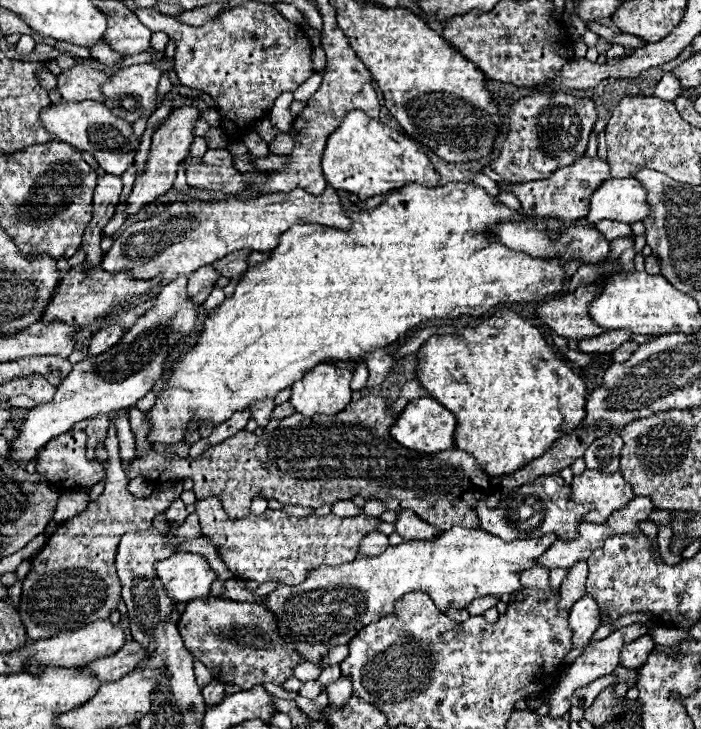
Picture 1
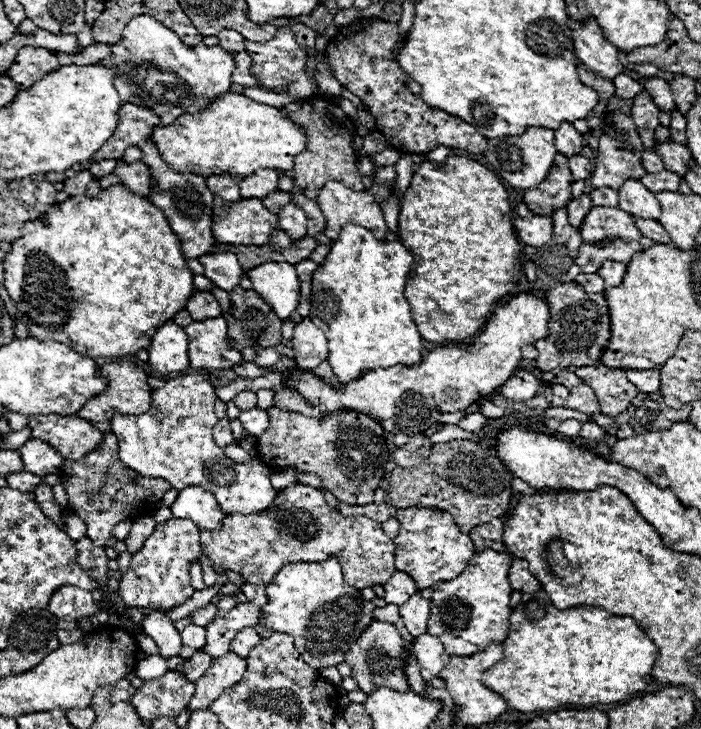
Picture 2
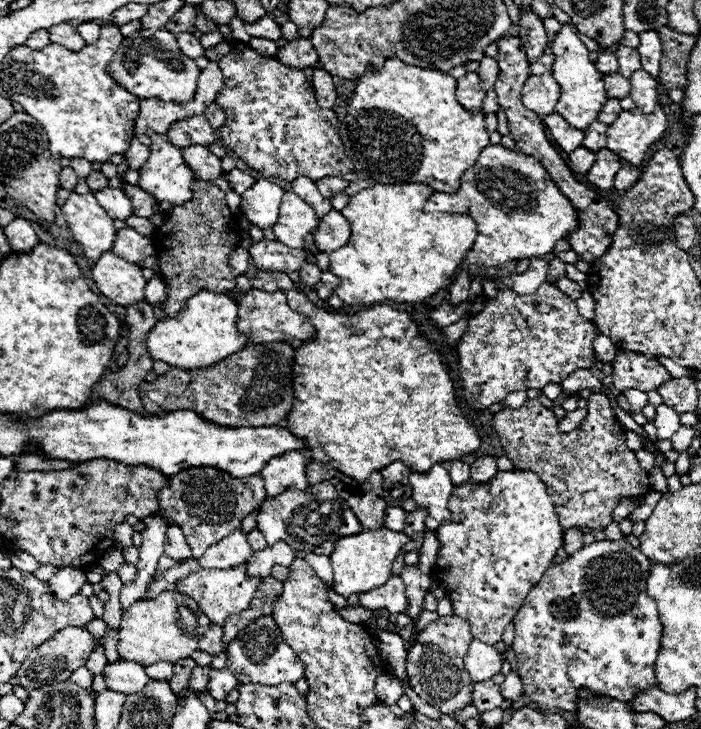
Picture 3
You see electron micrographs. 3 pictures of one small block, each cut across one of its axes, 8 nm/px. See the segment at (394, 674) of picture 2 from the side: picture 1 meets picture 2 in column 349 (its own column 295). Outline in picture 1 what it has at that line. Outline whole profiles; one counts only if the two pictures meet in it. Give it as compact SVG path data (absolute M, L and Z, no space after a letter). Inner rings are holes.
M216 596L194 598L186 604L180 618L180 634L186 648L196 660L208 666L218 682L236 684L242 690L262 682L282 684L292 678L292 668L302 662L292 644L280 640L272 612L268 612L262 604L234 602Z

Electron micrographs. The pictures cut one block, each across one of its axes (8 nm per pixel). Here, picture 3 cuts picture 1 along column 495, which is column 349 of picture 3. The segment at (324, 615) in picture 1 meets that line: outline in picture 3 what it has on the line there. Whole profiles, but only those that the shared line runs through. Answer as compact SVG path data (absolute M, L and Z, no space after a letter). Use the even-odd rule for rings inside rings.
M388 528L360 532L354 536L342 536L334 542L334 552L330 554L330 566L334 574L334 590L348 598L350 594L368 592L382 586L392 576L392 564L400 554L400 548L408 542L402 532L392 532Z

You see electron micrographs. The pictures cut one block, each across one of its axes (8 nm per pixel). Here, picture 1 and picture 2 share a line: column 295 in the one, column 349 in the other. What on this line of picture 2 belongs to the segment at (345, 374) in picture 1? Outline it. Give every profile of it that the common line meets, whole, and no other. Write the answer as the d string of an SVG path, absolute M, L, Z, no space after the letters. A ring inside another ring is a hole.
M524 292L500 306L486 322L482 334L472 340L472 344L436 348L422 358L420 366L370 370L354 382L336 382L336 388L326 386L310 370L292 368L286 386L298 390L310 400L316 400L326 410L348 406L356 412L368 412L376 418L390 418L400 432L416 436L418 432L426 432L440 414L462 410L468 404L488 396L498 388L498 384L508 380L510 374L518 368L518 362L522 358L522 346L534 344L536 340L544 338L548 334L546 324L548 306L544 304L544 300Z

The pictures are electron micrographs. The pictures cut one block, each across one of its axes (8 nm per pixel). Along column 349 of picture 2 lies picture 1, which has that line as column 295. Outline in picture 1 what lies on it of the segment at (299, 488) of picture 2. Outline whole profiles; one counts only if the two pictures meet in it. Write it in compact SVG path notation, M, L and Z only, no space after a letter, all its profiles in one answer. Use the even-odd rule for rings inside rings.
M208 496L196 500L196 516L202 526L202 534L210 538L232 574L240 580L262 582L282 582L300 584L308 576L308 568L316 564L344 564L358 554L360 542L370 532L376 532L380 520L360 512L352 518L328 516L306 516L296 518L284 510L266 510L264 514L248 514L240 520L230 520L222 508L220 498Z

